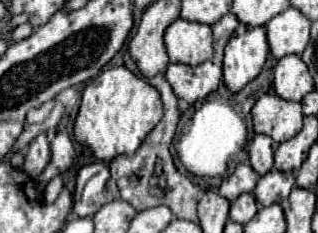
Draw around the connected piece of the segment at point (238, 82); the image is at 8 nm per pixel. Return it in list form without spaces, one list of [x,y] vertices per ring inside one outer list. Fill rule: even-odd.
[[[248,28],[242,36],[232,36],[224,48],[224,84],[238,92],[264,68],[268,56],[266,28]]]

